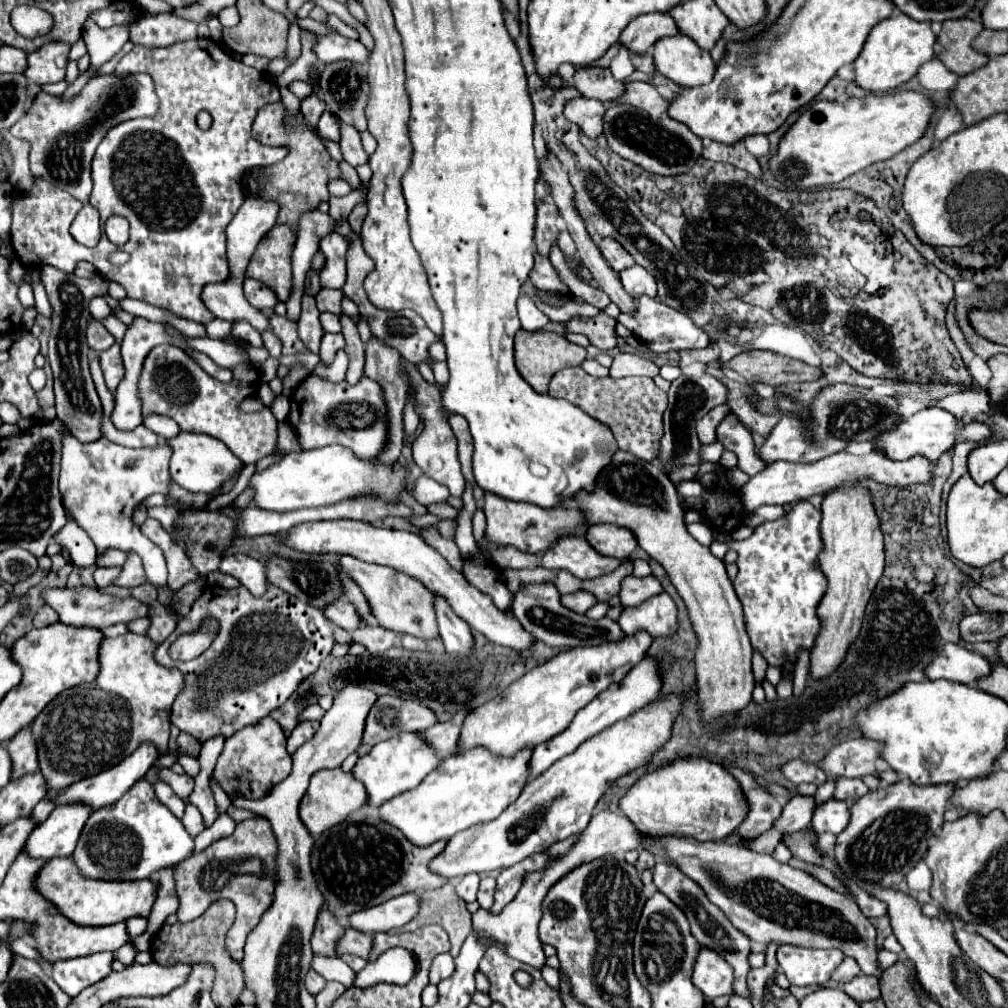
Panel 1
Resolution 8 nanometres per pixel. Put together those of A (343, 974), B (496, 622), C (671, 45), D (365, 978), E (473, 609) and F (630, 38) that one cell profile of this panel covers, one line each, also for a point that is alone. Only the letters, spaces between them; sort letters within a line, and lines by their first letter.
A
B E
C
D
F

